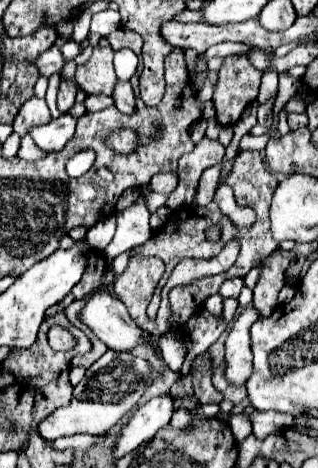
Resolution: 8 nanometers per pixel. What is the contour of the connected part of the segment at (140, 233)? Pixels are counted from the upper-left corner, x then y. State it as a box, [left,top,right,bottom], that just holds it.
[104,186,152,260]

